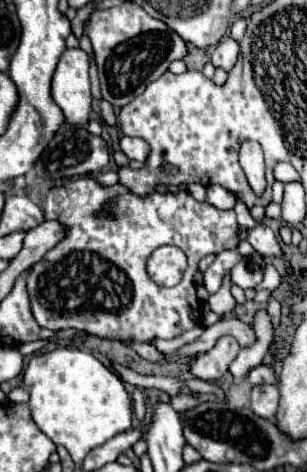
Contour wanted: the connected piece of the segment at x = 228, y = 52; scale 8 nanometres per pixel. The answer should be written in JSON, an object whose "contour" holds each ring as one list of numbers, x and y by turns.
{"contour":[[224,37,224,39,216,45,216,49,212,51,210,61,214,63,214,67,222,67,222,69,230,71,230,69,234,67,236,59,238,59,238,53,240,53,238,41,232,39,232,37]]}

